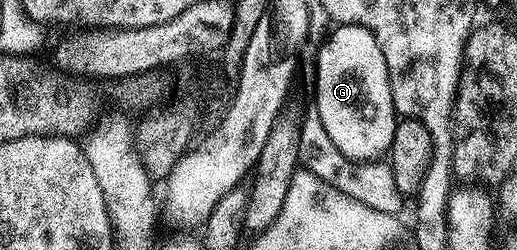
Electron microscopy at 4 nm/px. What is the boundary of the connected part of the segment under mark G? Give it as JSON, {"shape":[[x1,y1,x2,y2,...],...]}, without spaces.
{"shape":[[337,26,334,34,321,46,321,51,315,54,317,81,317,100,315,106,319,117,332,143,346,157,354,162,377,160,388,151,393,143,395,128,399,124,399,115,393,106,391,84,387,72,387,60,383,60,383,52,375,40,375,36,362,26]]}

